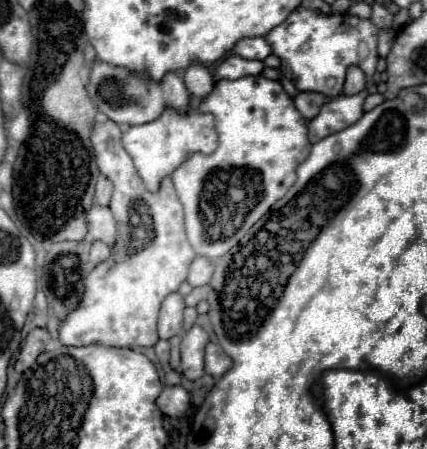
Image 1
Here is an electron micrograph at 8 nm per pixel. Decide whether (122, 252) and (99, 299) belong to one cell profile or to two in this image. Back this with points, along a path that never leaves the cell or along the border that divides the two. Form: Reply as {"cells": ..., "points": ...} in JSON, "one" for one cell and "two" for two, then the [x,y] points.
{"cells":"one","points":[[120,282]]}

